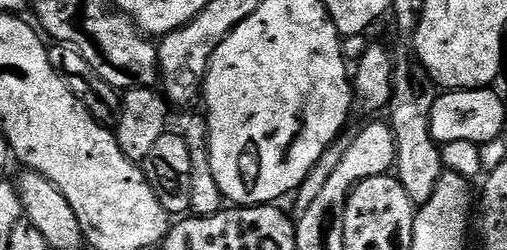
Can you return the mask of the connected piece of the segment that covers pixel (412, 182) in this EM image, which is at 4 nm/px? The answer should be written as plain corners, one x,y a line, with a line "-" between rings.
400,46
394,50
392,63
392,98
386,107
387,121
396,142
395,177
399,178
406,196
413,206
425,206
438,184
440,175
445,173
444,161
440,159
441,147
430,132
430,112
434,101
434,83
416,59
413,47

